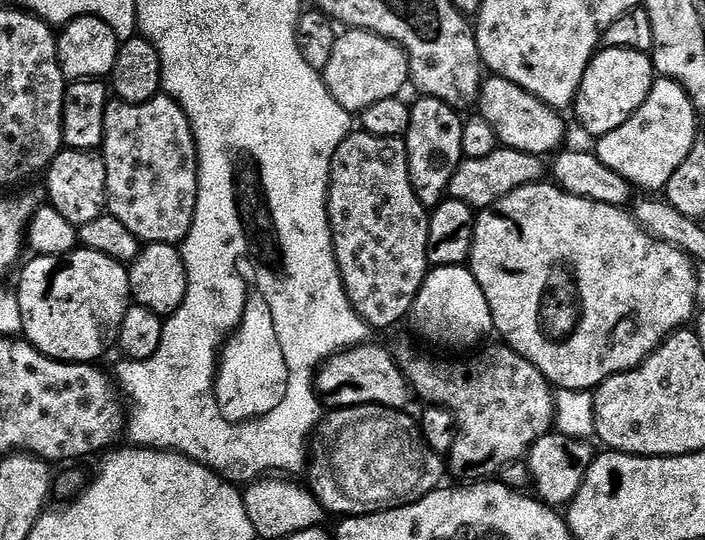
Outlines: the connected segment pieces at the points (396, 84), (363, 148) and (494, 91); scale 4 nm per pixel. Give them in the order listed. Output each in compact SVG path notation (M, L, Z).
M348 30L337 35L330 60L322 69L324 84L333 98L347 112L359 114L374 106L374 102L390 100L401 95L404 87L409 87L408 55L400 45L379 36L377 32Z
M356 130L338 146L328 174L328 228L332 231L332 251L336 253L336 265L348 301L373 329L392 328L411 313L412 303L430 271L426 254L429 215L429 209L418 202L414 194L408 173L408 149L403 139L378 138Z
M489 75L481 83L479 104L479 119L491 126L497 141L503 147L529 152L531 156L538 157L543 157L544 152L555 153L561 147L559 144L564 140L564 124L556 117L559 115L514 82Z

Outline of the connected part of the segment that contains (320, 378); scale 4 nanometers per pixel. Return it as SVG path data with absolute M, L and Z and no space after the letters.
M365 342L337 353L320 365L314 383L325 409L353 408L367 404L395 410L407 409L410 389L397 357L372 343Z

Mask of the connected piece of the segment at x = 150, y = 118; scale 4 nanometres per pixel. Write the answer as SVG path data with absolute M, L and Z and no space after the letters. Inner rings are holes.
M161 94L150 98L141 104L128 104L119 98L109 99L104 114L104 143L102 145L102 159L104 162L104 181L106 182L106 212L113 216L134 238L144 244L174 244L179 245L188 236L190 226L194 222L196 213L196 199L198 198L198 178L200 177L200 162L196 154L196 139L192 136L192 127L186 114L178 106L178 102L171 100L168 95Z

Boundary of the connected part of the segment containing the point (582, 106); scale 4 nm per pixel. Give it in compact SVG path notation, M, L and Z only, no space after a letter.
M604 48L597 51L576 92L574 113L592 138L610 134L610 130L618 130L618 126L629 120L638 106L642 106L642 102L646 102L653 79L654 69L649 53L629 48Z

